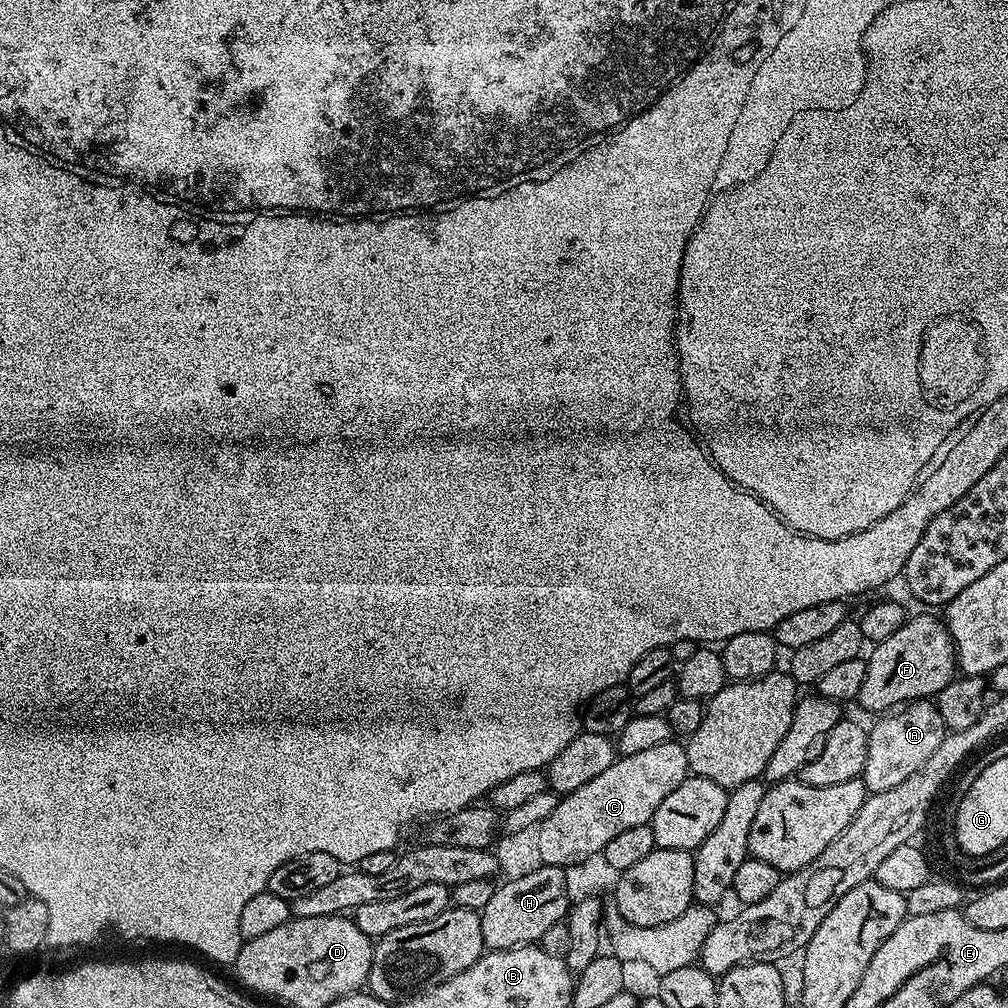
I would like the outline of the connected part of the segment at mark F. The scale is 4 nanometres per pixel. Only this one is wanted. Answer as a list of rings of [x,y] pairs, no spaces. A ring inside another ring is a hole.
[[[916,616],[905,619],[904,625],[890,638],[875,645],[867,653],[866,678],[862,678],[858,704],[868,712],[884,714],[905,704],[934,698],[957,675],[956,648],[943,619]]]

